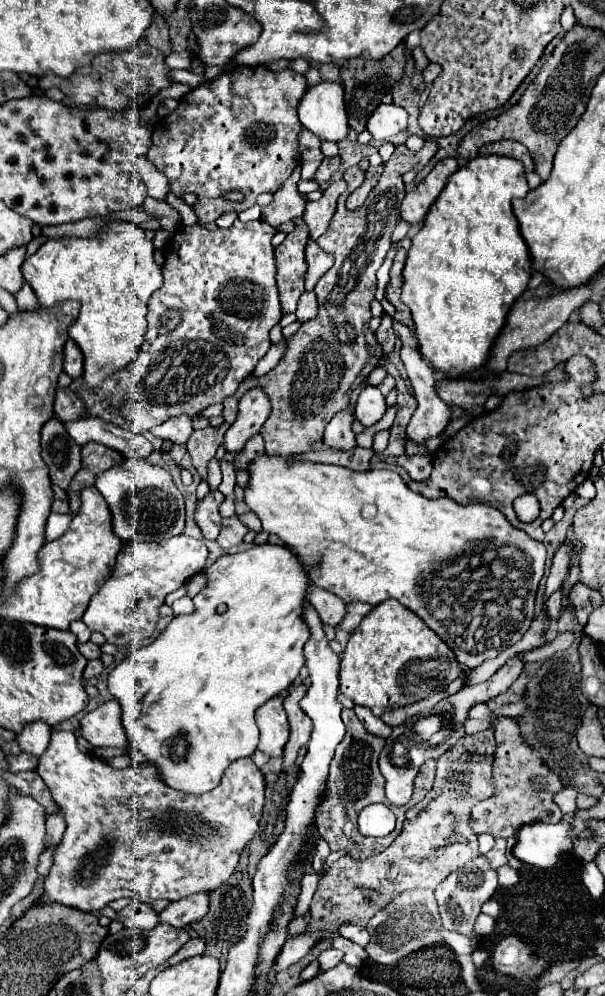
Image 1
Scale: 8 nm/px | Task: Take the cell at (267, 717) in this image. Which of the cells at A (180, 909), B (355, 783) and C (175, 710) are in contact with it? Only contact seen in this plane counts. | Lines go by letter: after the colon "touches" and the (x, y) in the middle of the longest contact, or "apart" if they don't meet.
A: apart
B: apart
C: touches (255, 719)

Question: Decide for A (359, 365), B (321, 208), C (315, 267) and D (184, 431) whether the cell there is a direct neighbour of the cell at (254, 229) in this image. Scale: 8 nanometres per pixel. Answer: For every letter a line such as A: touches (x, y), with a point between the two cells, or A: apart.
A: touches (237, 387)
B: apart
C: apart
D: touches (168, 418)

